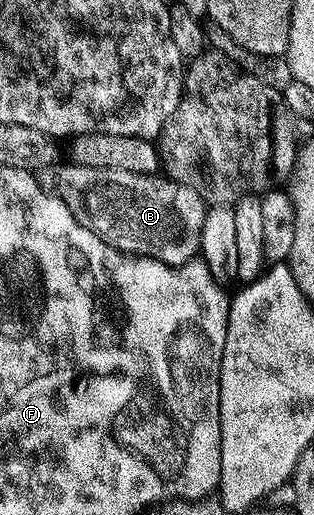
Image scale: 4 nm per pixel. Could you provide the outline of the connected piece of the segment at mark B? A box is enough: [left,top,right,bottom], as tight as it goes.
[46,164,208,266]

